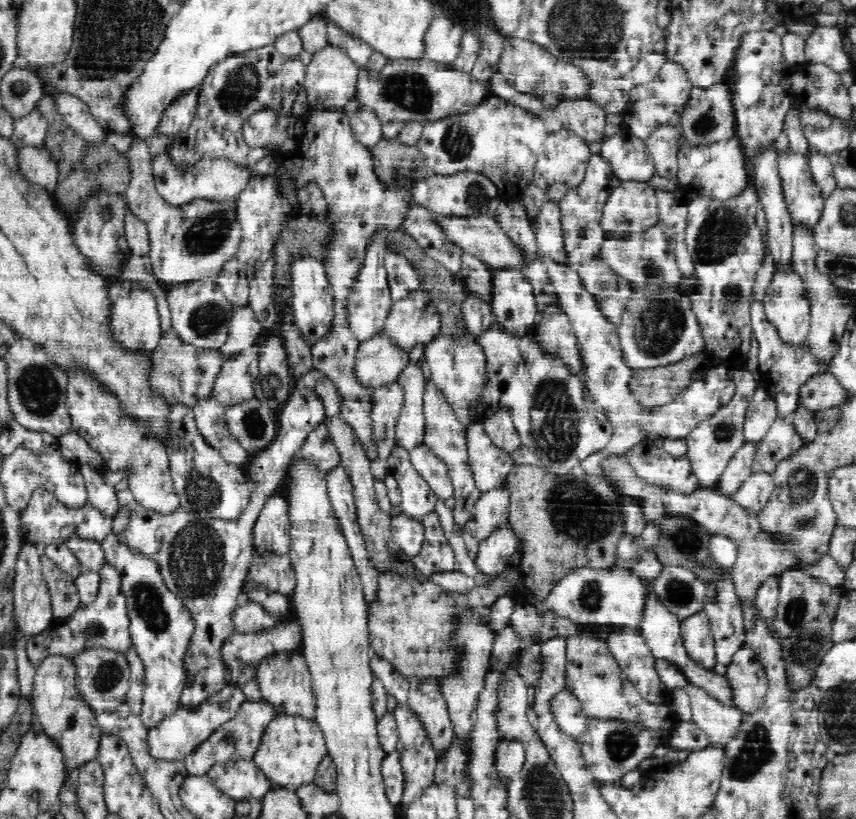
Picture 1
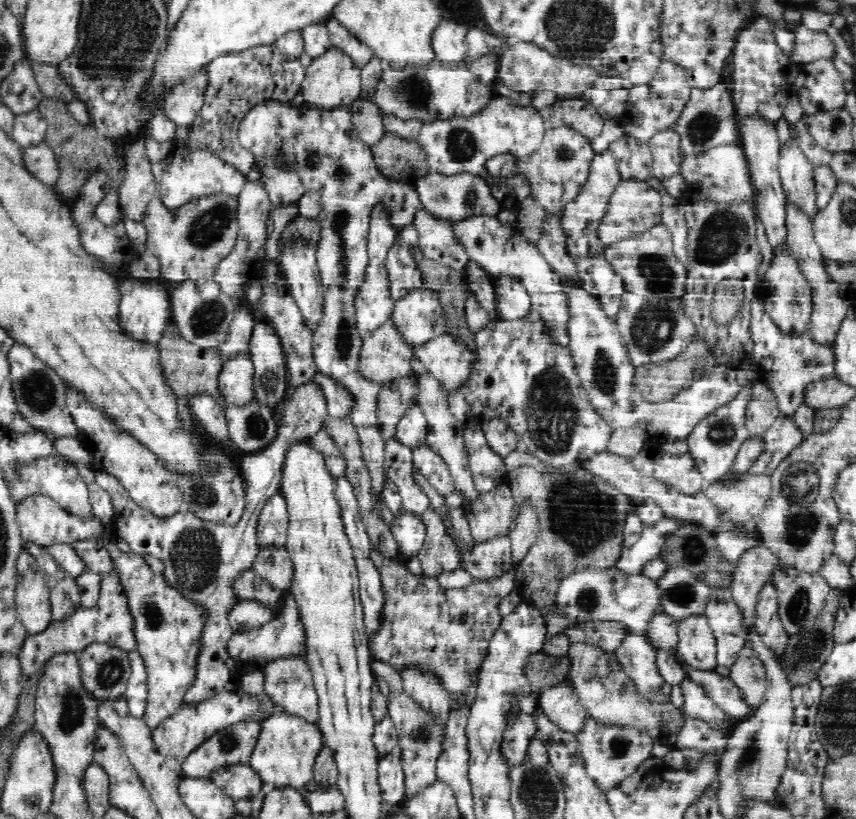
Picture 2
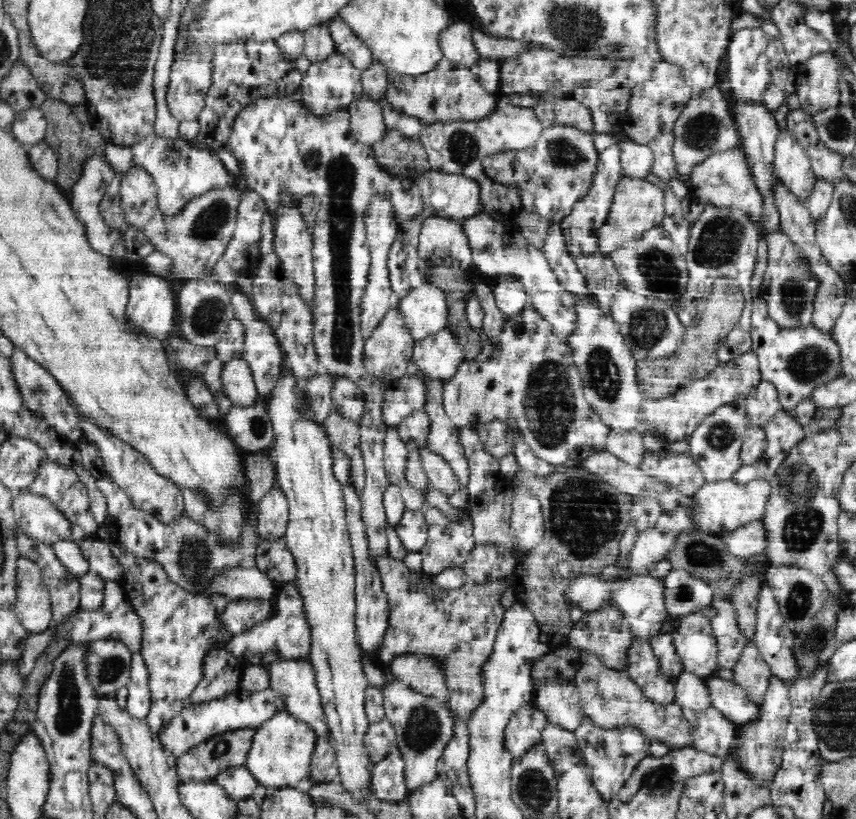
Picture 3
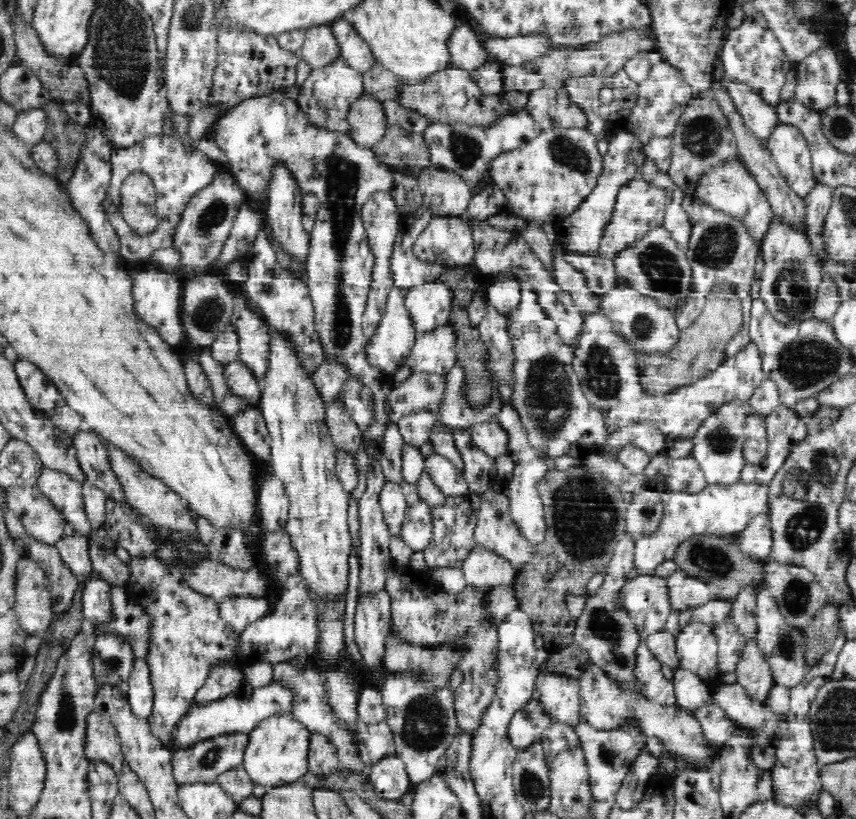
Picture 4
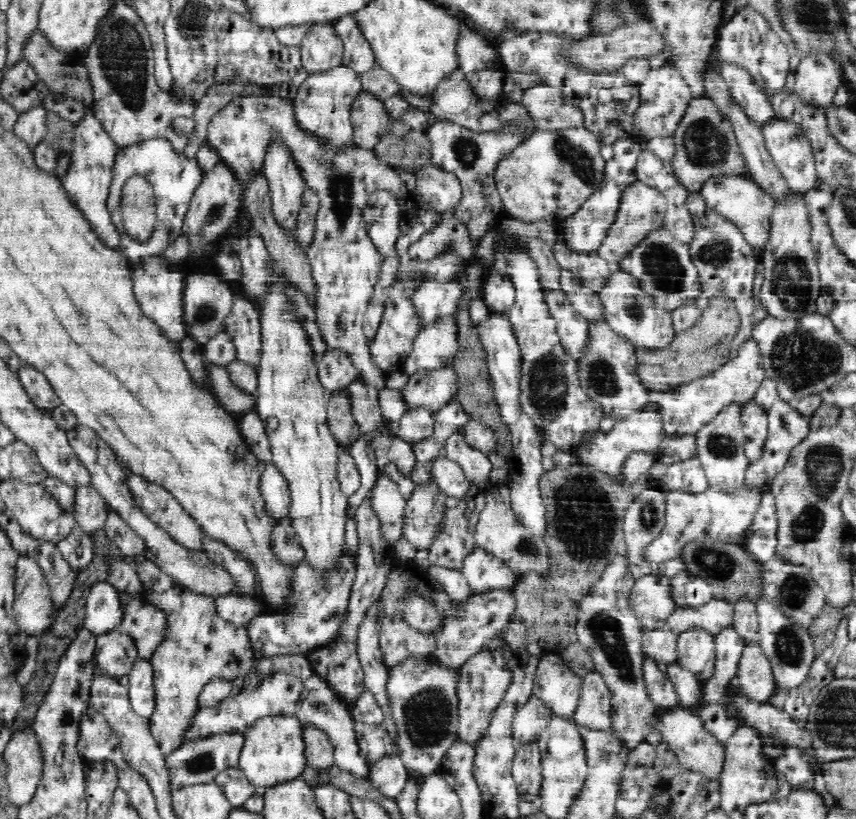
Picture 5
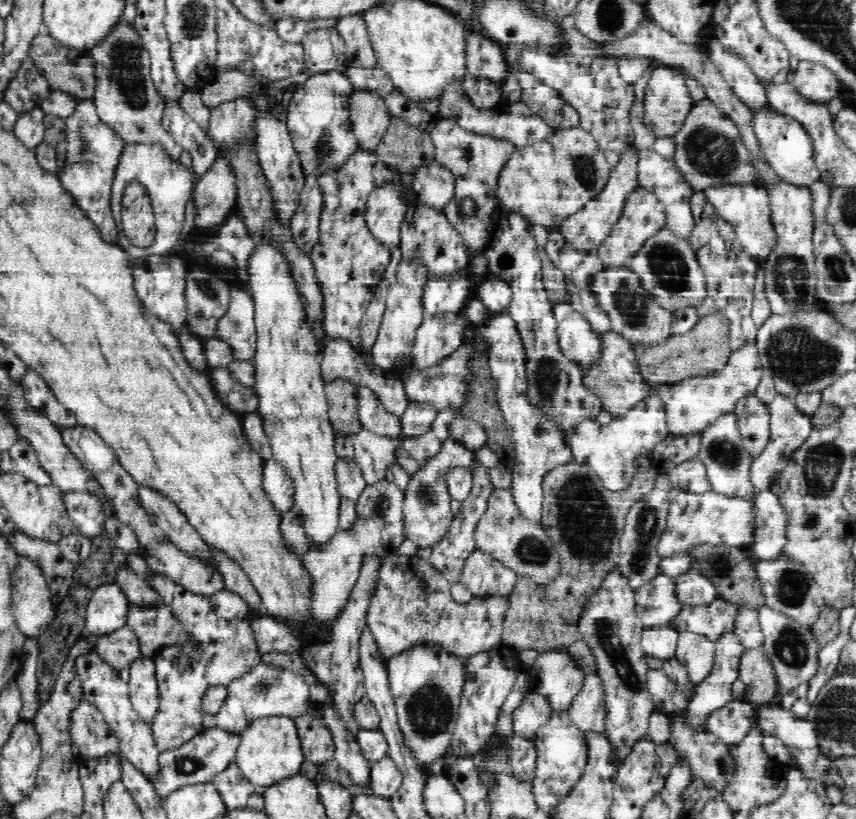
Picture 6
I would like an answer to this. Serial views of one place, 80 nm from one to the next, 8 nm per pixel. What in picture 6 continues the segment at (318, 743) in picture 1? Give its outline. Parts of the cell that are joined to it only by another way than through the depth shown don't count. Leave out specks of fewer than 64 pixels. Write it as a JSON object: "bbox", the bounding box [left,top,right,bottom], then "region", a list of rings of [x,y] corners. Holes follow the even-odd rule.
{"bbox":[234,716,304,787],"region":[[[269,716],[252,720],[248,728],[240,733],[240,746],[234,764],[254,786],[270,787],[301,774],[304,759],[296,721],[288,716]]]}

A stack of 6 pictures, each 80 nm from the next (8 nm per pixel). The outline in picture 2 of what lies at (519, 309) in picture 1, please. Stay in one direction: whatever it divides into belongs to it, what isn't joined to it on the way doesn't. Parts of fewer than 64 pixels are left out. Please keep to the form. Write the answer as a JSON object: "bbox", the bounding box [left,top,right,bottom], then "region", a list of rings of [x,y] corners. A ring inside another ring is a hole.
{"bbox":[494,275,532,322],"region":[[[500,275],[494,280],[495,312],[505,322],[524,320],[531,316],[532,299],[525,283],[512,276]]]}

